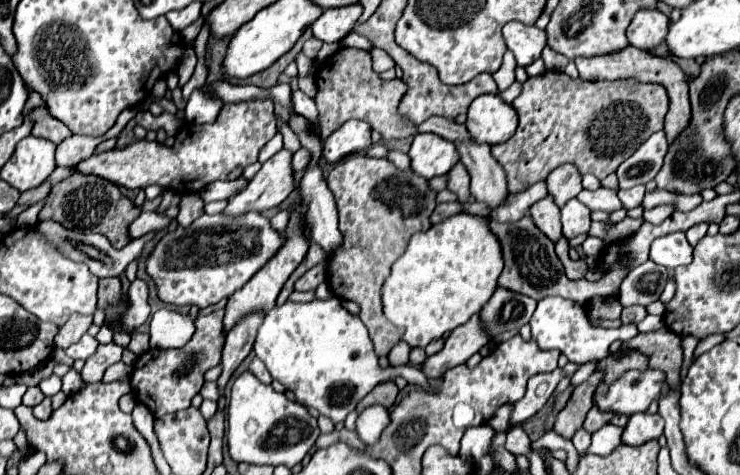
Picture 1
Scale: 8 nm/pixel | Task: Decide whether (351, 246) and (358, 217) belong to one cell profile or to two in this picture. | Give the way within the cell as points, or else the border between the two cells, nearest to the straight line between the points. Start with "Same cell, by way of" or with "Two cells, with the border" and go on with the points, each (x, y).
Same cell, by way of (354, 232)

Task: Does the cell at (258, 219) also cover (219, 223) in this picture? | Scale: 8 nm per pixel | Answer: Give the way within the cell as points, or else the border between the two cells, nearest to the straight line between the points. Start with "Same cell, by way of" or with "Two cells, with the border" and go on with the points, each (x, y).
Same cell, by way of (239, 222)

